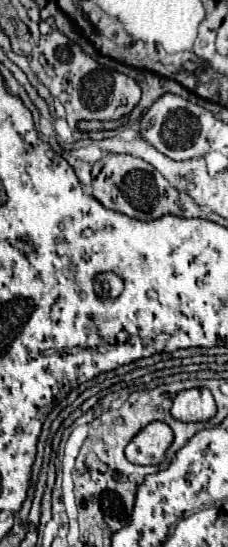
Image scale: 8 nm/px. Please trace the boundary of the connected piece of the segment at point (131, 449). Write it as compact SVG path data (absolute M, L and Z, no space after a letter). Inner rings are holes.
M149 424L143 428L125 448L125 456L131 464L139 466L159 466L165 462L165 452L173 442L173 430L163 424Z

